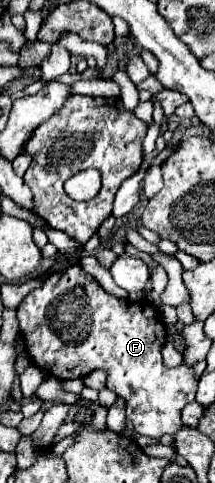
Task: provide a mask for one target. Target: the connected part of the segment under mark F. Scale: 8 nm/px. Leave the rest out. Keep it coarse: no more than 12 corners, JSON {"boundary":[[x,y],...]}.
{"boundary":[[79,264],[19,304],[31,360],[107,370],[137,434],[173,436],[197,378],[163,366],[155,306]]}

